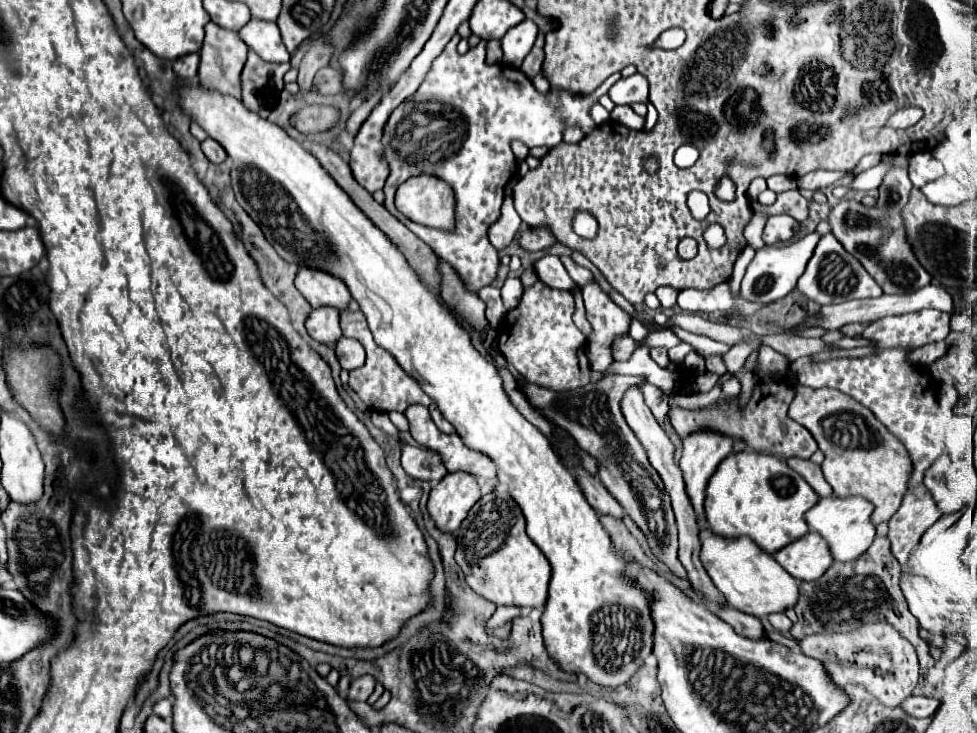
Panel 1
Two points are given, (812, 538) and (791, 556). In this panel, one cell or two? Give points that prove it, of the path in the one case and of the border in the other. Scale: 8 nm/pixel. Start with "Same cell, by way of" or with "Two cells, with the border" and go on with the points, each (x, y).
Same cell, by way of (804, 549)

